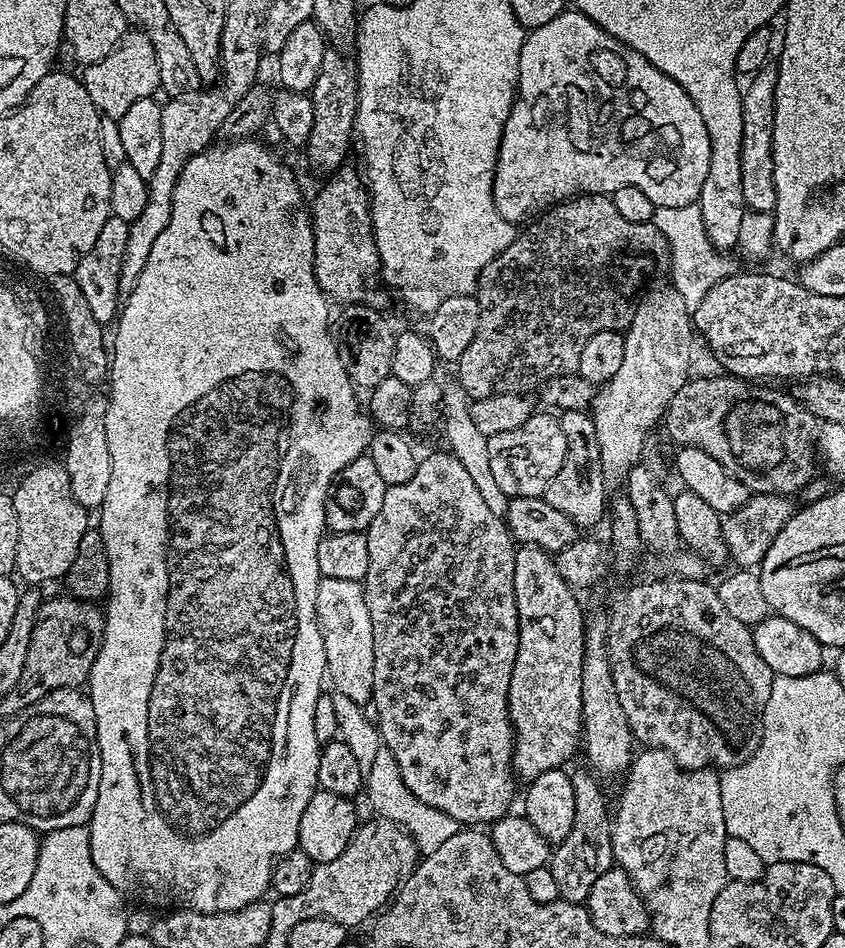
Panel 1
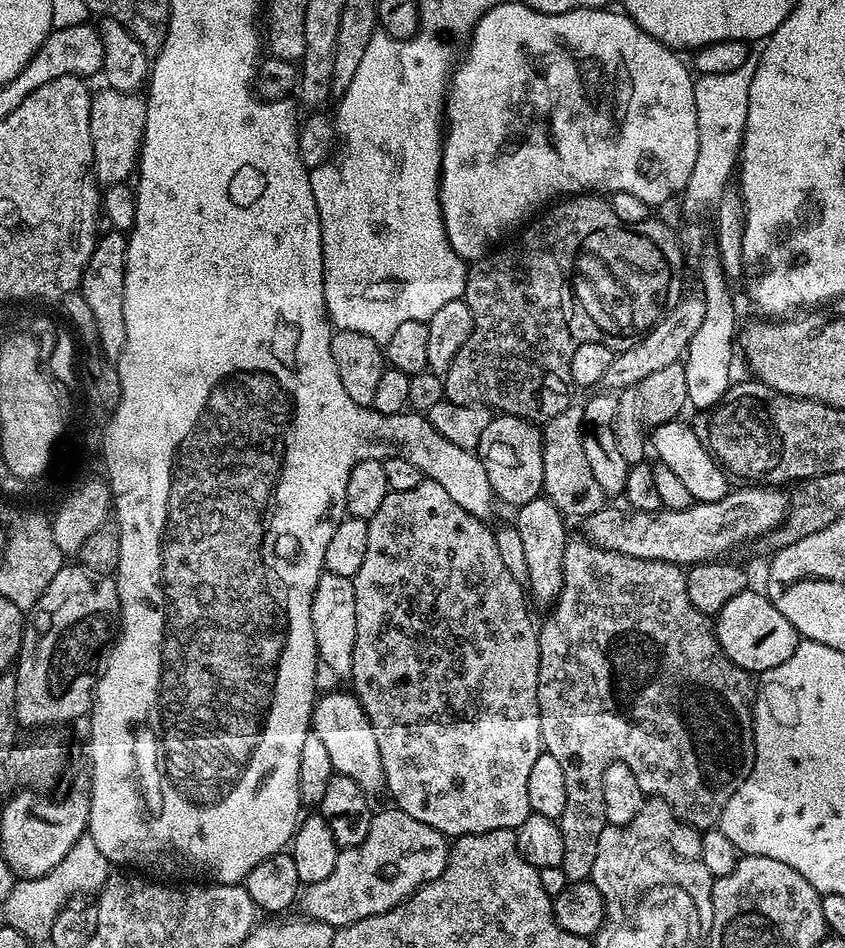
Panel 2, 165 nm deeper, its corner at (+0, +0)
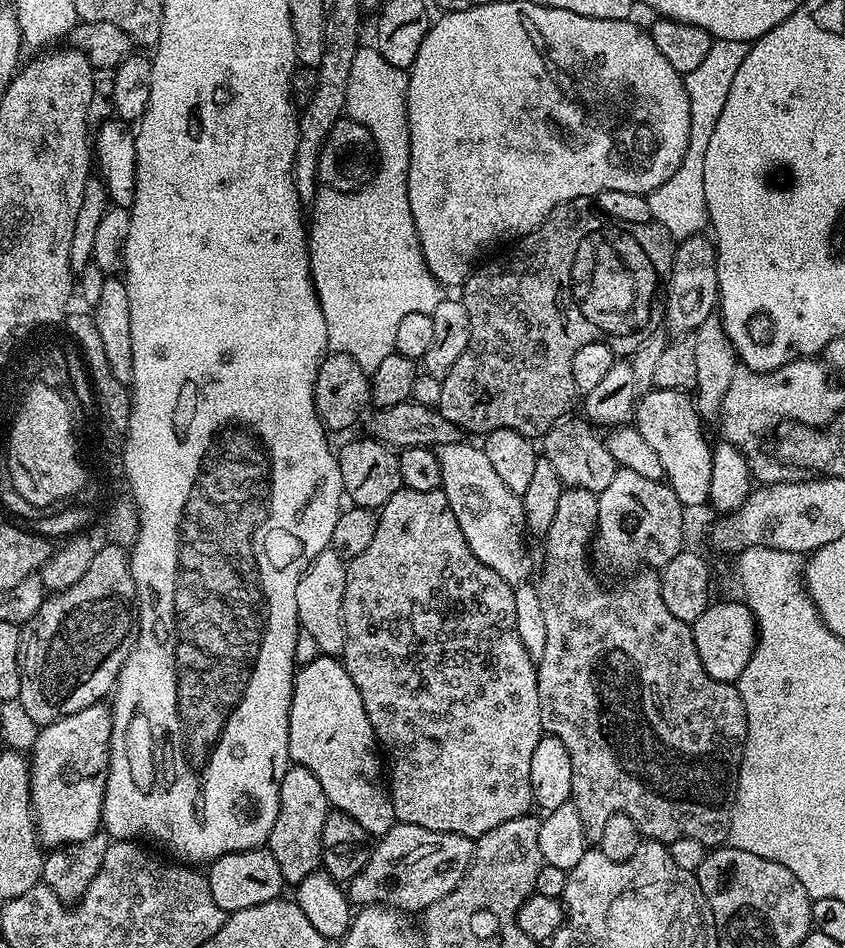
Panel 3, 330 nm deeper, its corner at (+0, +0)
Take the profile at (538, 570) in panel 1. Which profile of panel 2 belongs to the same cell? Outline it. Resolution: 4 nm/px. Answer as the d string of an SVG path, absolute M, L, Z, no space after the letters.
M543 494L519 505L515 512L514 526L518 530L518 538L522 538L522 551L526 554L527 591L533 601L536 599L540 604L551 605L562 590L562 562L570 539L570 533L564 529L566 518Z

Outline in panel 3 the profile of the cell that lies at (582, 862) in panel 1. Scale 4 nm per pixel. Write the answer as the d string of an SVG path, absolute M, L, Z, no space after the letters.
M565 487L562 498L558 498L558 511L554 513L554 522L550 522L550 530L546 533L544 544L544 573L541 574L540 580L536 584L538 590L538 598L542 598L542 614L546 617L546 650L542 652L542 658L536 664L536 677L538 678L538 702L540 703L540 721L547 735L558 738L558 742L562 742L562 746L566 746L566 750L570 754L570 774L572 775L572 799L571 803L576 805L578 810L578 818L582 818L582 830L586 834L586 838L590 842L599 842L602 838L602 829L606 826L606 822L610 822L610 818L615 812L627 812L631 815L632 820L640 828L641 833L647 839L658 840L662 844L673 844L678 838L694 838L698 842L702 842L705 846L720 846L728 840L730 834L730 822L732 821L732 801L736 794L736 780L740 776L740 759L744 753L744 743L746 742L746 734L748 733L748 723L746 722L746 706L742 706L742 698L740 691L736 689L735 683L723 684L714 678L710 678L710 674L706 674L706 670L702 666L702 658L698 658L698 646L694 646L694 634L692 633L692 625L682 622L678 618L674 618L674 614L670 614L670 609L666 607L666 602L662 602L662 590L660 589L660 577L655 571L640 570L635 573L633 580L625 582L621 588L603 588L596 581L594 573L588 569L588 558L590 562L590 549L593 547L596 539L596 527L598 526L598 502L599 495L595 492L582 490L581 488Z

